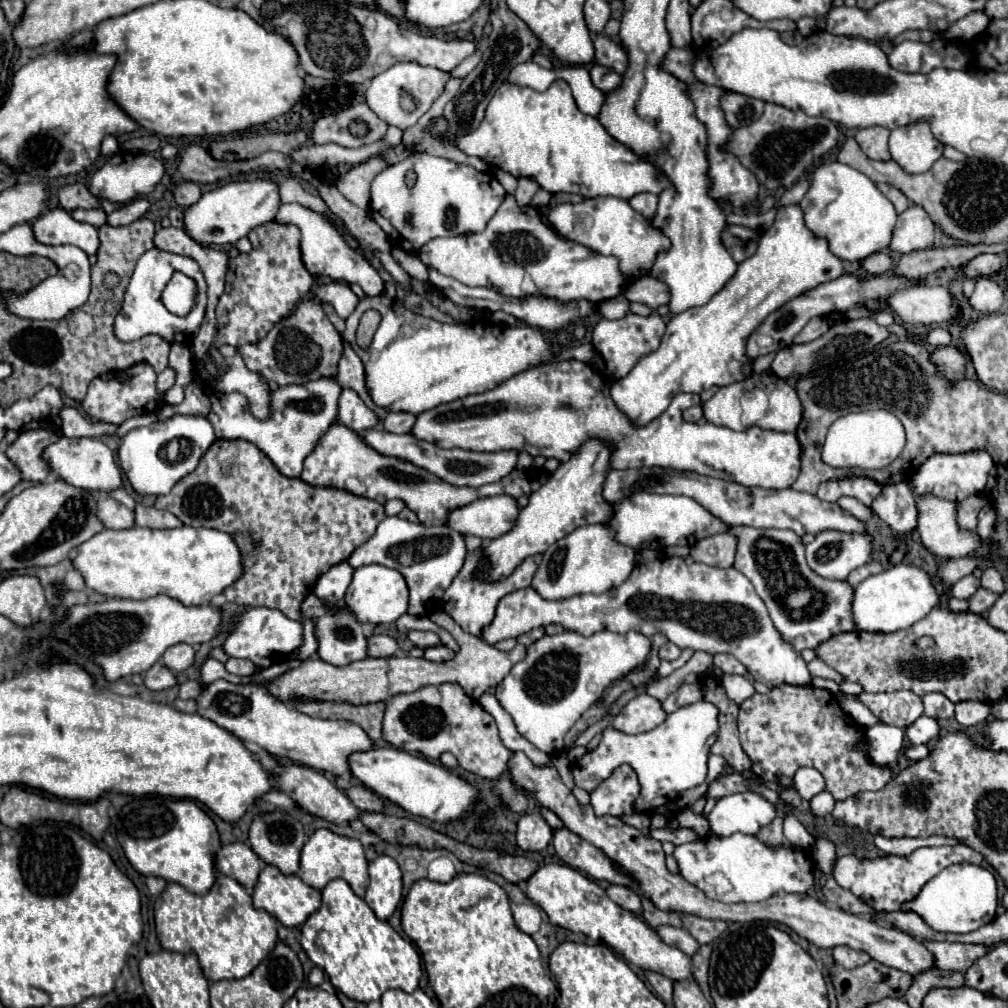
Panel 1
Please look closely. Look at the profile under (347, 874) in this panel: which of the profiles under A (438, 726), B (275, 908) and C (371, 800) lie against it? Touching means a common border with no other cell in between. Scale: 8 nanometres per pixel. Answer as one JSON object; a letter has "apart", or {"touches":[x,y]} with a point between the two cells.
{"A":"apart","B":{"touches":[307,883]},"C":"apart"}

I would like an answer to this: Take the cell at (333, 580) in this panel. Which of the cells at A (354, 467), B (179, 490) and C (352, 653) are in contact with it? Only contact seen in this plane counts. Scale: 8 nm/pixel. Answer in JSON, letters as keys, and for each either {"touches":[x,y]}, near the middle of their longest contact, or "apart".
{"A":"apart","B":{"touches":[327,571]},"C":{"touches":[324,601]}}

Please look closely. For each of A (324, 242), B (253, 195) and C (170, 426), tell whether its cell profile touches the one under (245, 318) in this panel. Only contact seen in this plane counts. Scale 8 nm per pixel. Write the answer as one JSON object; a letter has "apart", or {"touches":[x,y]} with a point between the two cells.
{"A":{"touches":[299,246]},"B":{"touches":[259,225]},"C":"apart"}

